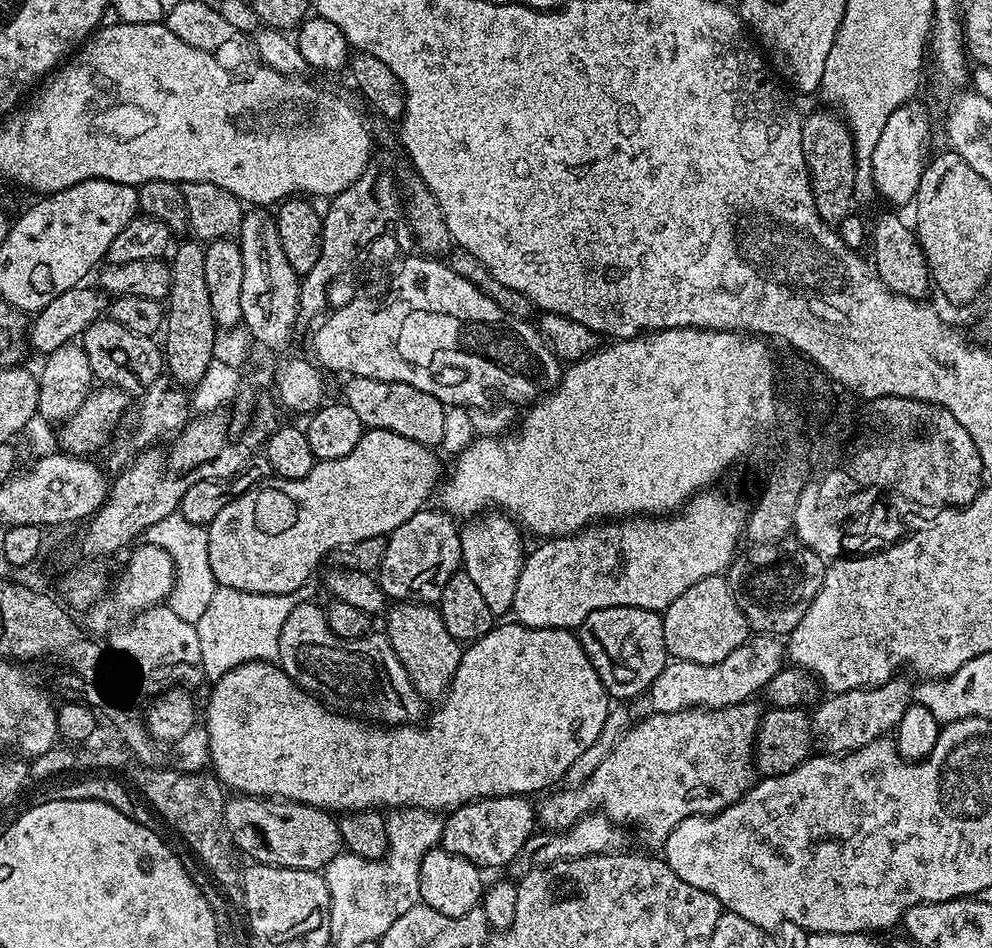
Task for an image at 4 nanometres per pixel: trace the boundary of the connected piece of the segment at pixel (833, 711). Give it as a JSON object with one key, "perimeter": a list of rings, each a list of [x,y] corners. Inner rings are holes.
{"perimeter":[[[894,676],[875,688],[855,688],[825,697],[812,712],[813,735],[819,747],[821,744],[821,749],[829,755],[843,755],[889,735],[912,702],[911,689],[911,683]]]}

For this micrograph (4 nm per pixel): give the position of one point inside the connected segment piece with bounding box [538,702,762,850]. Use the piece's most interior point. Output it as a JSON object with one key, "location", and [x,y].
{"location":[673,765]}

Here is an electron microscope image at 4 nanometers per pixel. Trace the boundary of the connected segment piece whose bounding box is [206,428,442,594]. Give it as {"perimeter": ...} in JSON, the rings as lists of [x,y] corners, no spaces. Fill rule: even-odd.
{"perimeter":[[[369,428],[346,458],[327,461],[326,466],[317,462],[310,474],[301,480],[276,478],[272,488],[264,482],[259,487],[247,488],[240,496],[232,497],[232,501],[222,506],[222,510],[218,510],[216,517],[206,526],[210,568],[217,585],[246,590],[250,594],[299,593],[300,587],[311,578],[312,571],[335,548],[344,550],[375,536],[387,537],[389,532],[402,526],[406,518],[414,518],[414,514],[431,501],[428,500],[431,496],[433,499],[442,475],[440,460],[432,452],[435,451],[429,445],[402,438],[402,434],[394,434],[385,428]],[[379,468],[388,472],[380,473]]]}

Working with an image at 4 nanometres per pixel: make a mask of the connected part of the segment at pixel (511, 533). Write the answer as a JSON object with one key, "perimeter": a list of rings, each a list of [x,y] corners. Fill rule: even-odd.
{"perimeter":[[[501,513],[484,518],[461,529],[462,570],[473,579],[474,586],[482,593],[482,598],[490,606],[493,617],[505,617],[513,606],[514,591],[517,590],[518,577],[522,572],[526,547],[519,525],[511,517]]]}

